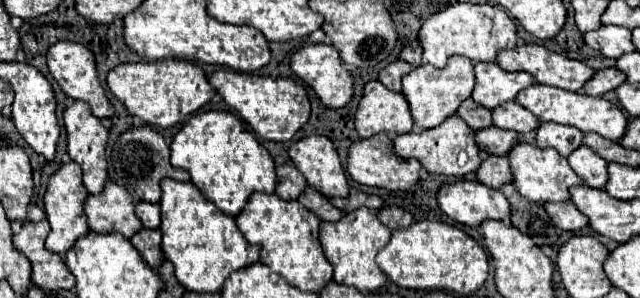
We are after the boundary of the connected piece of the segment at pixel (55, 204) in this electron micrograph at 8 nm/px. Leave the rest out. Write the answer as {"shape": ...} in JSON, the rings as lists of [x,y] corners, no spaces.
{"shape":[[[67,162],[67,164],[61,164],[51,176],[49,176],[49,184],[47,184],[47,190],[45,190],[45,196],[43,196],[43,208],[45,208],[45,216],[51,224],[51,232],[45,240],[45,248],[49,248],[51,252],[57,252],[57,254],[63,254],[67,252],[73,242],[87,234],[89,232],[89,226],[87,226],[87,218],[83,214],[83,202],[87,198],[87,190],[81,182],[81,168],[75,164],[75,162]]]}

